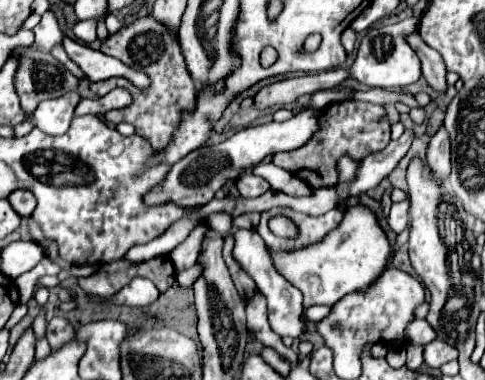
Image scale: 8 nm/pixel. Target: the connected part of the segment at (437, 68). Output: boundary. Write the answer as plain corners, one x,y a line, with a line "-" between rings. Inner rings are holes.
417,32
409,34
407,42
413,48
413,52
419,56
419,60
421,60
421,72
427,78
429,86
433,90
437,90
437,92
443,92
447,88
447,82
445,82
447,70
445,70
445,64
441,60
441,54
437,50
429,48

